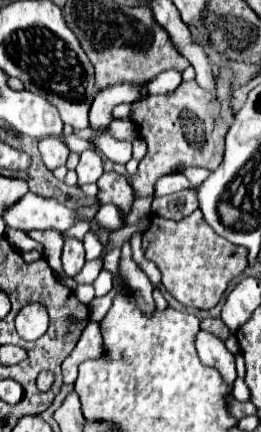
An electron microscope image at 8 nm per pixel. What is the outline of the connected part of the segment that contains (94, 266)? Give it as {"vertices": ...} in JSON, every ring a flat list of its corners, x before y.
{"vertices":[[105,251,97,257,97,259,93,259,93,261,87,261,85,263,85,267,83,267,83,271,79,271,79,275,77,277,73,277,75,279,75,283,77,285,91,285,95,279,97,279,97,275,99,275,99,271,101,271,101,267,103,267,103,263,101,263,101,259,105,257]]}

